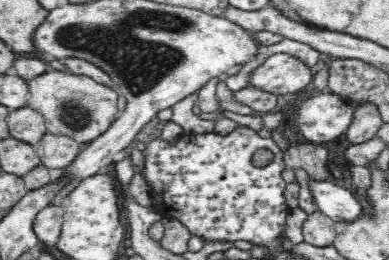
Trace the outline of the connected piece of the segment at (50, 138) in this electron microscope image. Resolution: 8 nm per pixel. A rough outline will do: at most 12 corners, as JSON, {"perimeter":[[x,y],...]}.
{"perimeter":[[47,132],[35,146],[40,163],[64,171],[81,152],[79,142]]}

